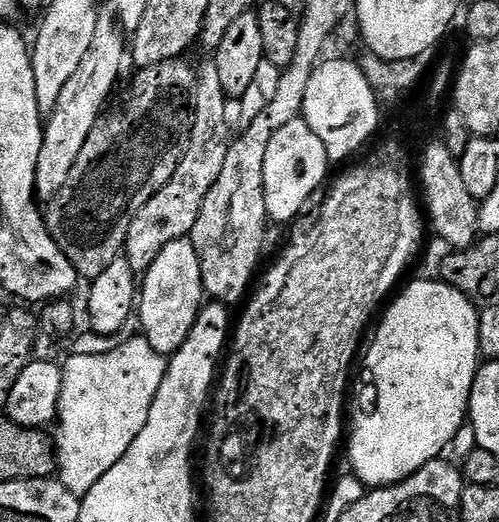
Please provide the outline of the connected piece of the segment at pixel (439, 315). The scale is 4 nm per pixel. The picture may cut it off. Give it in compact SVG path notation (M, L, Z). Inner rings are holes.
M442 280L413 282L401 295L399 294L388 303L388 306L390 305L389 311L387 311L387 306L384 311L384 314L386 313L385 319L382 320L381 327L378 328L377 335L374 336L373 343L369 346L369 351L367 351L368 346L364 351L365 371L361 374L361 395L357 398L357 411L353 414L353 435L350 438L348 435L347 438L347 446L349 442L349 462L353 465L352 473L366 488L394 486L395 483L407 480L412 474L419 472L419 468L423 468L423 464L433 462L446 453L444 450L452 444L453 437L461 430L461 425L466 425L469 413L469 397L471 396L471 388L479 365L481 352L479 348L479 310L474 299L469 298L463 292L449 286L448 283Z

